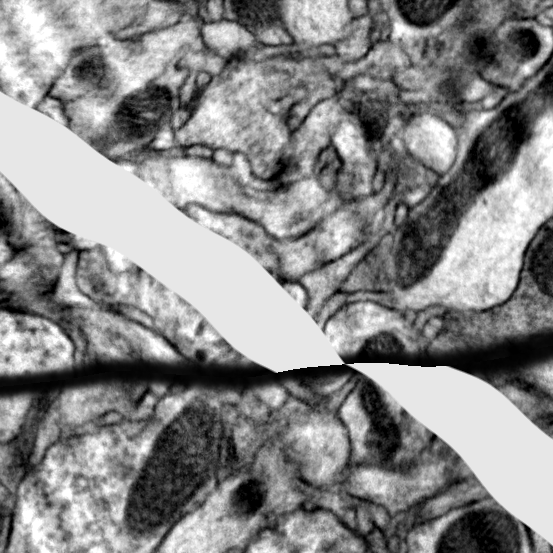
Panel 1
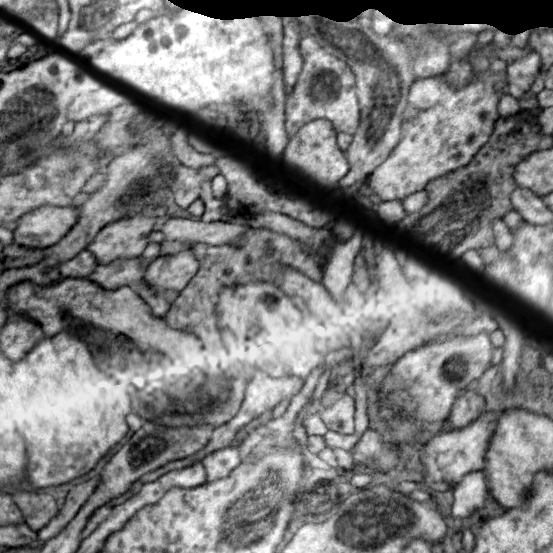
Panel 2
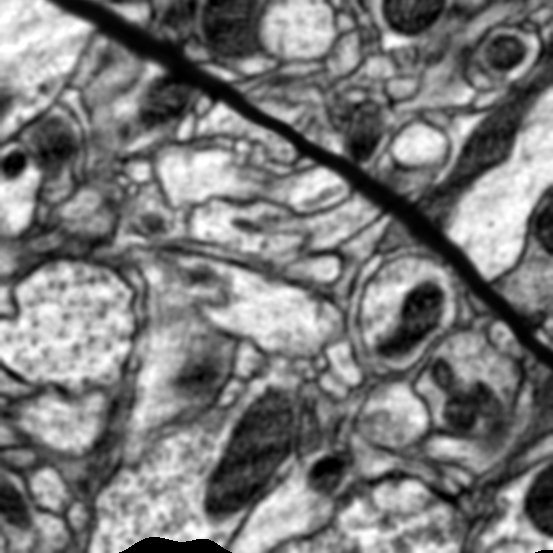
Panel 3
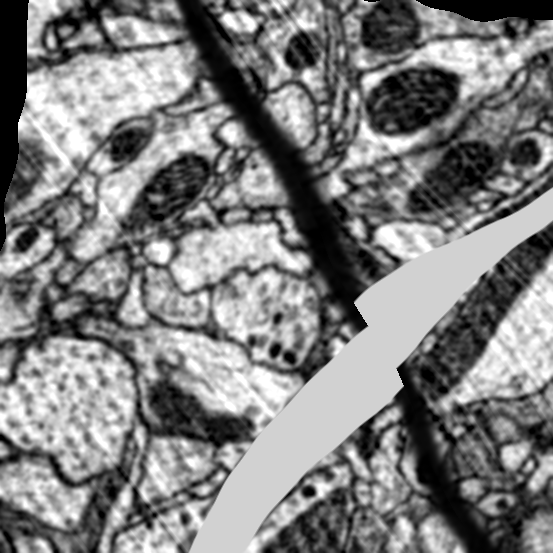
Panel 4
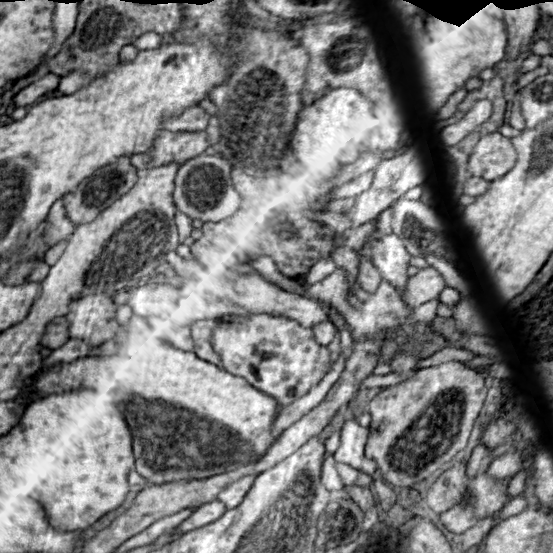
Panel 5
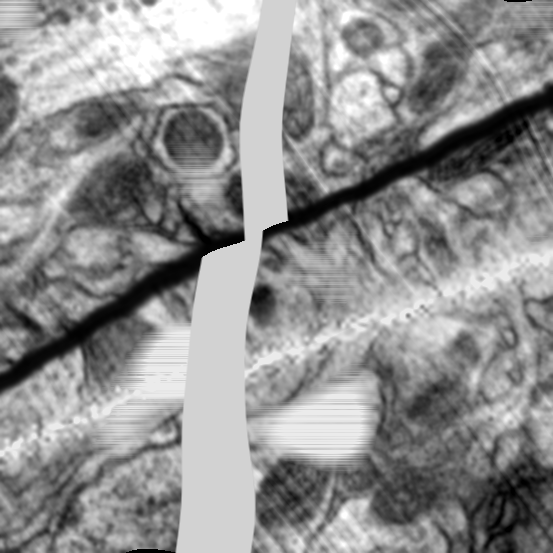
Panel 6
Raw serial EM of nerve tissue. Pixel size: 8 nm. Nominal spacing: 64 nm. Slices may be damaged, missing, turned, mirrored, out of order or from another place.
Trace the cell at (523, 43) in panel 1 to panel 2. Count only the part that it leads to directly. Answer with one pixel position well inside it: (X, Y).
(545, 171)

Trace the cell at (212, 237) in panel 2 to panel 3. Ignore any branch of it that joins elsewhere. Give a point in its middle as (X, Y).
(139, 170)

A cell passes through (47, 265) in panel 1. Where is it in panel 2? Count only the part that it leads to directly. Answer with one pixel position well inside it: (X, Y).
(128, 238)

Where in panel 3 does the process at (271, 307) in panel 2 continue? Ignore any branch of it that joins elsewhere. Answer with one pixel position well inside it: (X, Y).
(220, 224)

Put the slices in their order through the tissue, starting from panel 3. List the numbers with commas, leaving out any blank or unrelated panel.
3, 1, 4, 5, 6, 2

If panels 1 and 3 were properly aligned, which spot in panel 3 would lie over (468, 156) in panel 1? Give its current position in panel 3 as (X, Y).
(463, 152)

